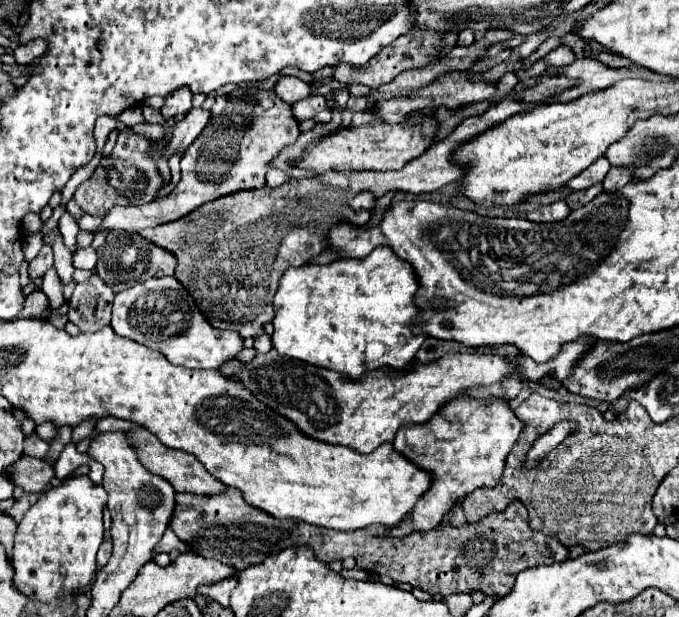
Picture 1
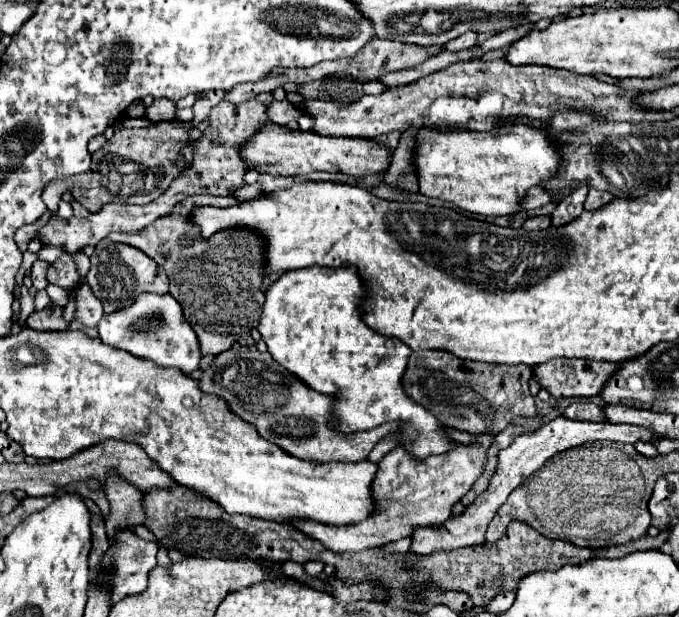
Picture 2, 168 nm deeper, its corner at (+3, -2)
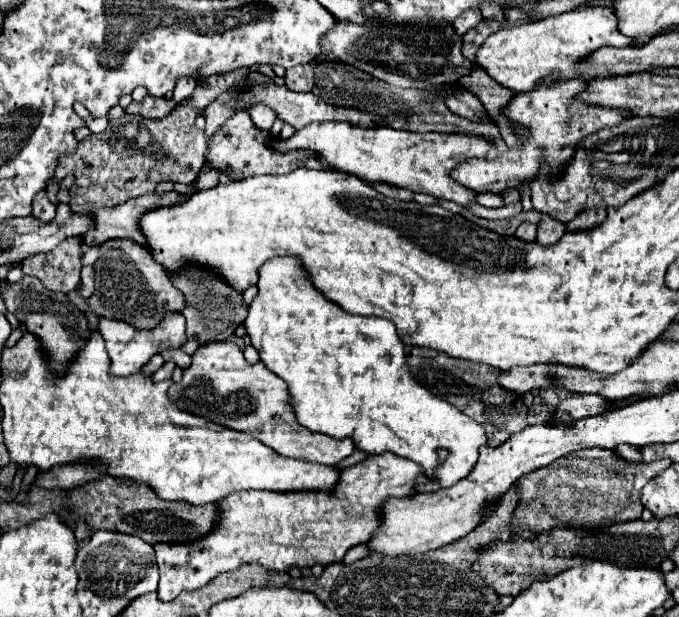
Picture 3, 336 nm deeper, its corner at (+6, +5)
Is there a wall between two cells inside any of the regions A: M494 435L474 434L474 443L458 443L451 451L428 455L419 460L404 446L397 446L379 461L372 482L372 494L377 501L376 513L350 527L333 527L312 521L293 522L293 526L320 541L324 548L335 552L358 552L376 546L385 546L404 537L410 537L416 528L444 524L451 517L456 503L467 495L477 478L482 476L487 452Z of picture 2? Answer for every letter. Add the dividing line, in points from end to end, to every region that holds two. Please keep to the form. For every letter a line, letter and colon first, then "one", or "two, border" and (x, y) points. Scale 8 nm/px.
A: one

